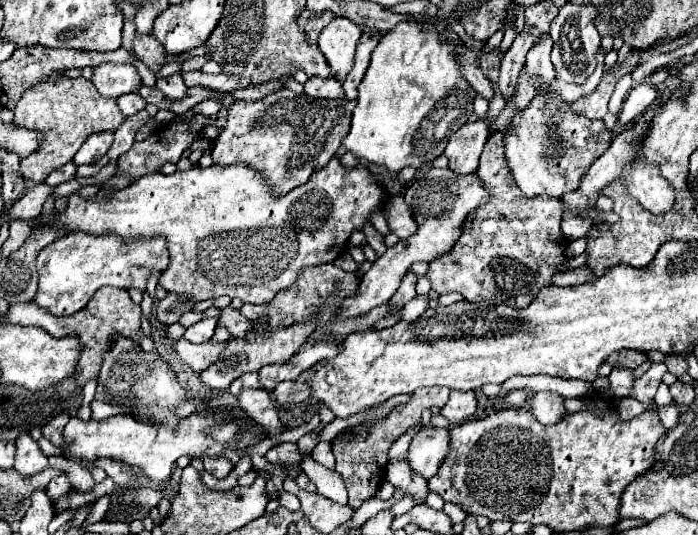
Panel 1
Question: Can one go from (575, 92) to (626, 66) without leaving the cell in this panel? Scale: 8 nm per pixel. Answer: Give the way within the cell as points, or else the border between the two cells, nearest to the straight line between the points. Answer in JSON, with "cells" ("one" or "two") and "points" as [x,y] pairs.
{"cells":"two","points":[[568,103],[575,103],[581,97],[591,95],[597,89],[597,85],[601,83],[604,75]]}

